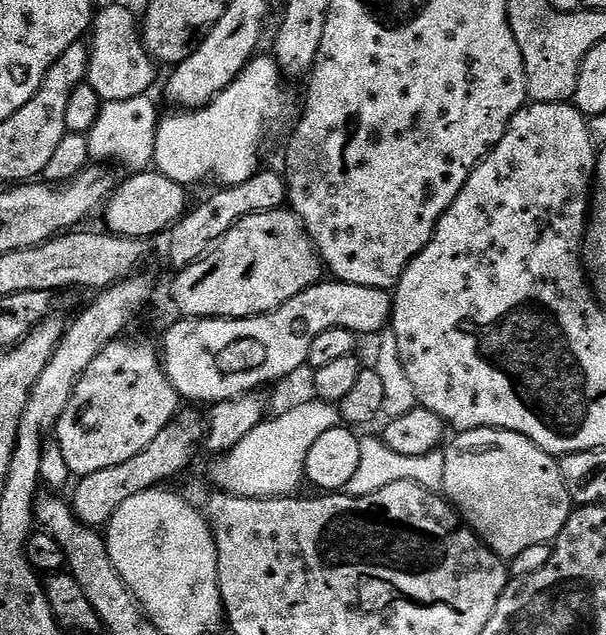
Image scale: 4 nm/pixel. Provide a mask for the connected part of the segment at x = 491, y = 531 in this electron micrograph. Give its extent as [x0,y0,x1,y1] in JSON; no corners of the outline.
[441,429,572,559]

